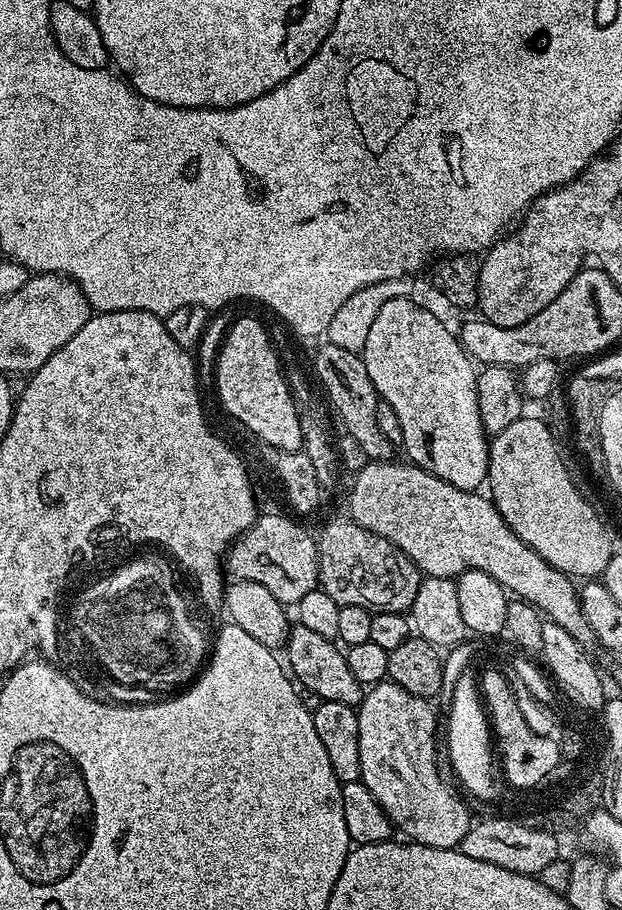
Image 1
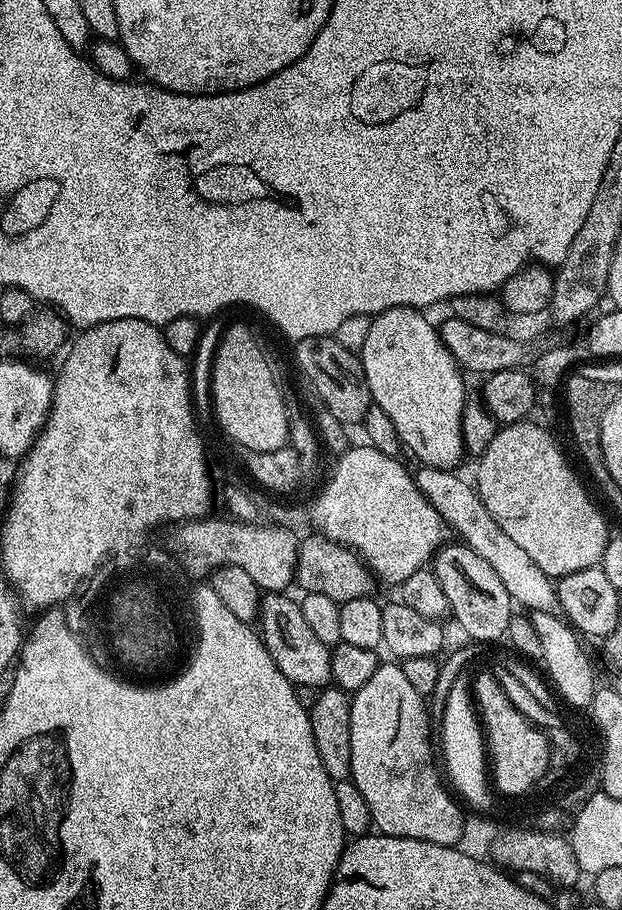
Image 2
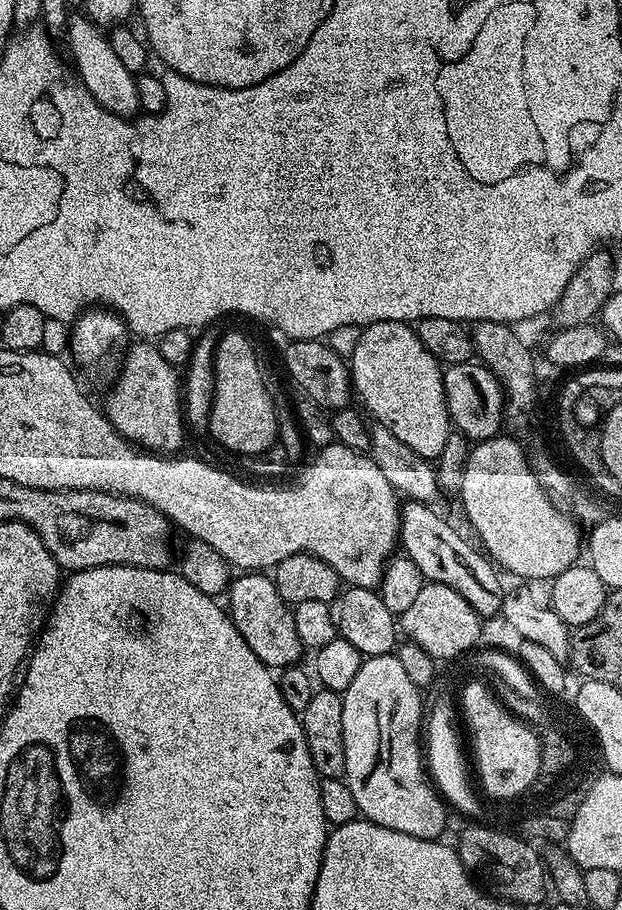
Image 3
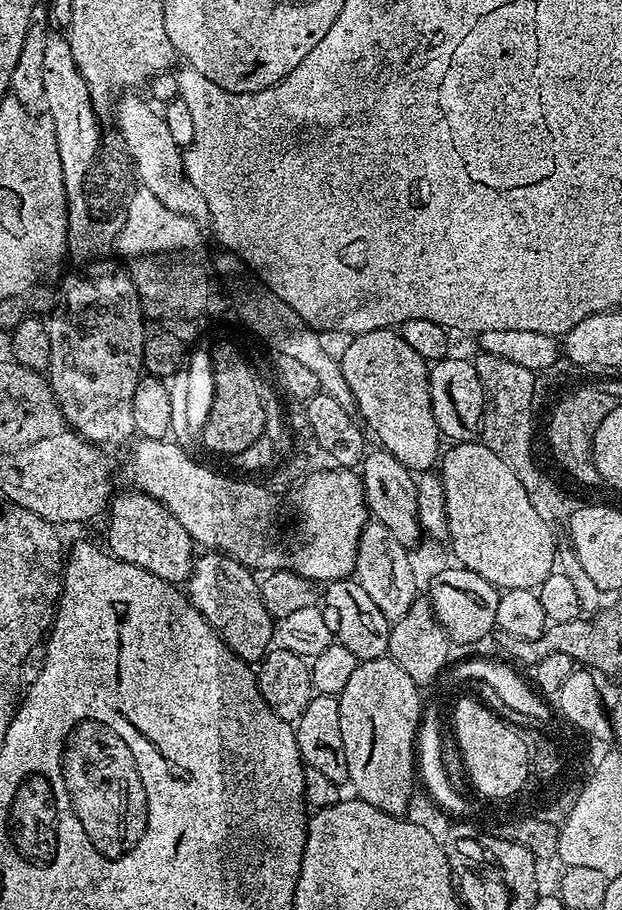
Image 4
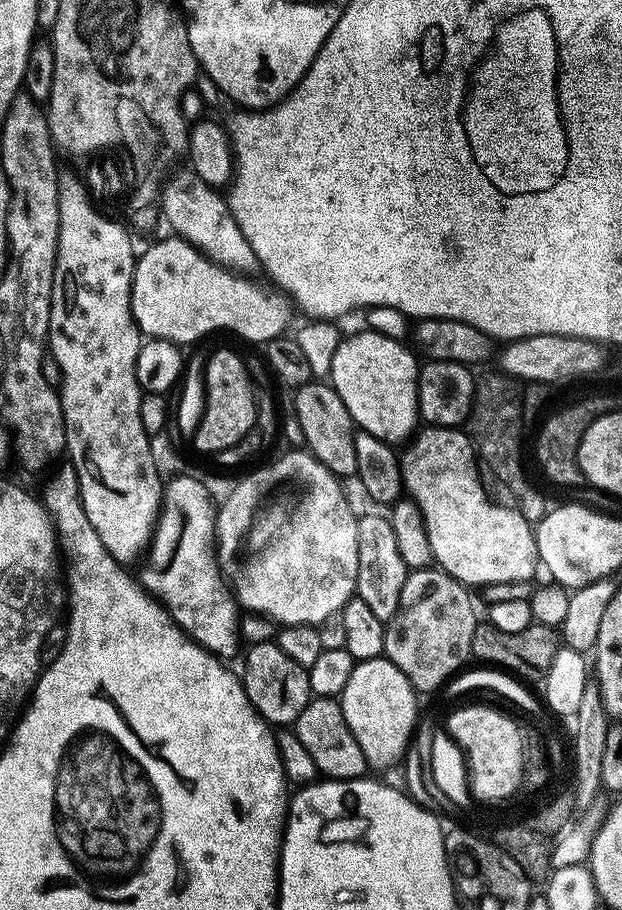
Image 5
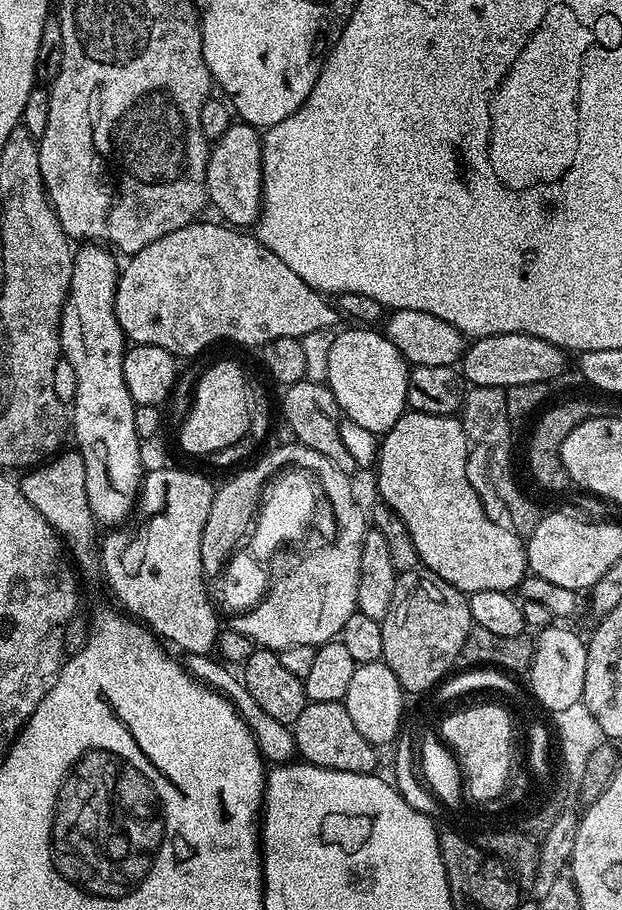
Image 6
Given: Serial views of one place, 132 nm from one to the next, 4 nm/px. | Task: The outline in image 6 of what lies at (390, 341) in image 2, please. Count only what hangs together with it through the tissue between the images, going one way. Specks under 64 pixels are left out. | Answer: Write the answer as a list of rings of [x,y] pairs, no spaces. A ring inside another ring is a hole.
[[[348,326],[345,332],[337,331],[332,337],[332,345],[330,346],[330,370],[328,371],[327,385],[328,389],[334,394],[334,398],[338,402],[341,413],[347,419],[358,422],[358,426],[366,426],[366,430],[377,434],[383,434],[389,432],[394,426],[394,422],[398,422],[398,418],[404,415],[406,409],[408,408],[408,373],[410,371],[410,365],[407,360],[405,360],[403,354],[397,350],[394,345],[391,344],[387,338],[384,337],[383,331],[377,330],[372,326]]]

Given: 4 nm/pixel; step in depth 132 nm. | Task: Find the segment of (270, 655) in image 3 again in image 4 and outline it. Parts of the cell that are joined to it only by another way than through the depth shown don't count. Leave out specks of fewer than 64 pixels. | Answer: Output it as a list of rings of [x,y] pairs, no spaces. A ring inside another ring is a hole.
[[[208,550],[195,557],[186,581],[186,595],[210,626],[250,666],[261,661],[274,640],[274,621],[260,597],[260,580],[253,569],[239,564],[234,556]]]

